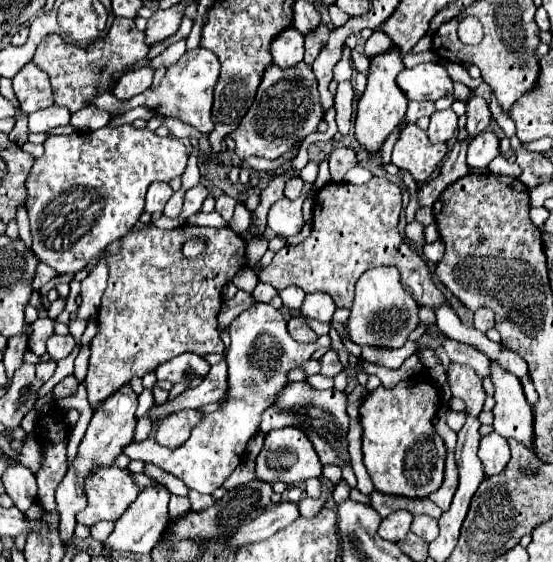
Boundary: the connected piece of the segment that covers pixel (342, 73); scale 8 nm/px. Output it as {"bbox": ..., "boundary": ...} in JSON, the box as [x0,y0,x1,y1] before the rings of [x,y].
{"bbox":[333,45,353,83],"boundary":[[[344,45],[342,55],[341,60],[337,63],[333,70],[333,80],[338,83],[351,80],[353,73],[353,69],[350,64],[351,49],[347,45]]]}

